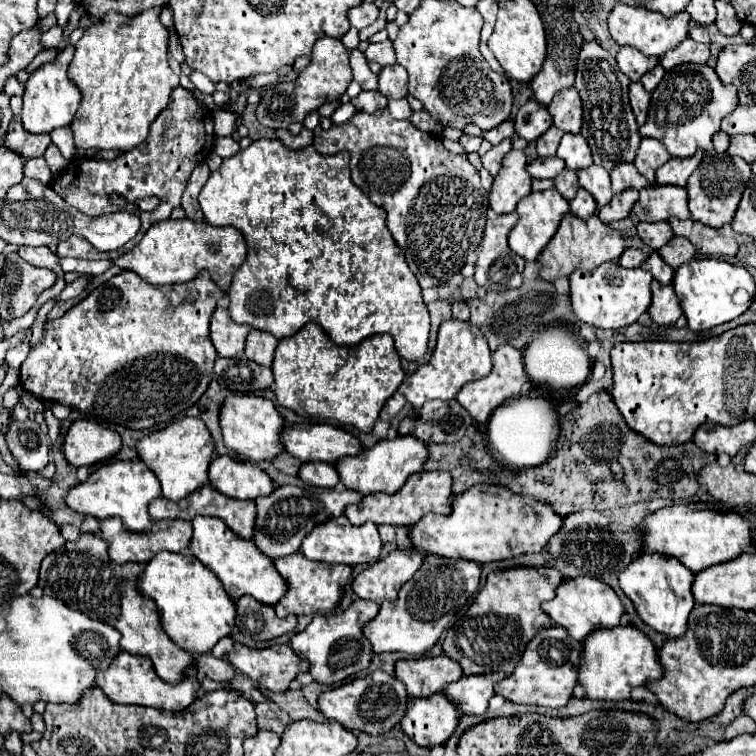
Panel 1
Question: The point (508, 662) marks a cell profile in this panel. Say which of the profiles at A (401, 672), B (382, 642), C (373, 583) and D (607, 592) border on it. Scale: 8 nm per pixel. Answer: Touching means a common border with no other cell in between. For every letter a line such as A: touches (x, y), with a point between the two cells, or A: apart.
A: touches (455, 662)
B: touches (475, 595)
C: apart
D: touches (548, 600)

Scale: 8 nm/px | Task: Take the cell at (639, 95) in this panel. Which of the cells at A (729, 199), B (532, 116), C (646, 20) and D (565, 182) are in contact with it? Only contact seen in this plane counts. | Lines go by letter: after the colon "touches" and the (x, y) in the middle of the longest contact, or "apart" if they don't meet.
A: apart
B: apart
C: apart
D: apart

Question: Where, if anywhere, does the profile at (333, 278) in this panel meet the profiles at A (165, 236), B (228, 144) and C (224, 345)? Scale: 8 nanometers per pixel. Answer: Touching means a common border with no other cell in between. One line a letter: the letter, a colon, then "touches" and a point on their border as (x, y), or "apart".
A: touches (244, 239)
B: touches (232, 155)
C: touches (237, 321)

